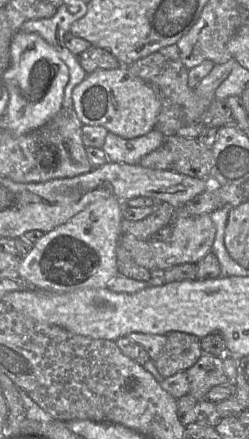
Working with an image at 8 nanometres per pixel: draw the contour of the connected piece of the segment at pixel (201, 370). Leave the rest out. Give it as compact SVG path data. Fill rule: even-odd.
M203 353L197 362L186 370L190 388L189 394L196 400L207 399L208 391L229 382L223 368L222 356Z

